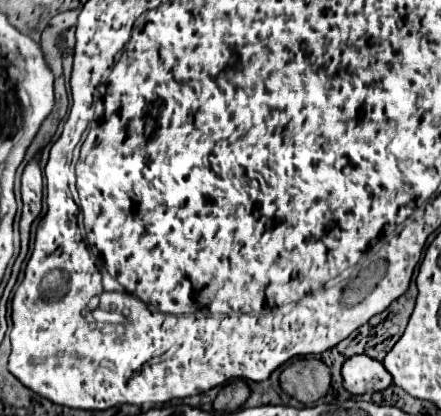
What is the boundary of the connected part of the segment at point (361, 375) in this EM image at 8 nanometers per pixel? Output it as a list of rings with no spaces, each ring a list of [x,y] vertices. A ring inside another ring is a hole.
[[[368,355],[350,357],[342,367],[342,377],[344,377],[344,387],[352,395],[384,391],[392,383],[392,377],[384,369],[384,365]]]

